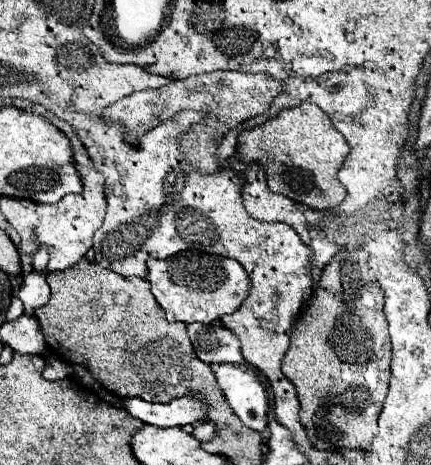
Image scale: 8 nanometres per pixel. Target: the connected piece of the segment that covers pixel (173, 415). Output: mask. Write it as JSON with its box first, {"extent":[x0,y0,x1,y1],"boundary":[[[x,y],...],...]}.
{"extent":[126,396,182,428],"boundary":[[[182,396],[174,398],[170,404],[146,402],[140,398],[126,398],[126,412],[146,424],[154,424],[158,428],[182,426]]]}

